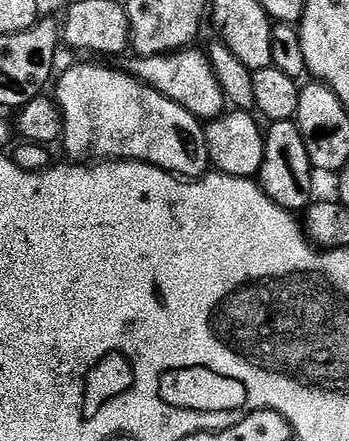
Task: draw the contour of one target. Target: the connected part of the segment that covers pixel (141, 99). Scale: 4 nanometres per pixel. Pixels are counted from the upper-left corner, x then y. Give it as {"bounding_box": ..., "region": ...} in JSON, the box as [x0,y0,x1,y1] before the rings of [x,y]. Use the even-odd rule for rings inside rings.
{"bounding_box":[52,62,210,180],"region":[[[86,62],[66,70],[57,79],[52,97],[62,110],[62,136],[60,146],[66,149],[70,160],[133,160],[148,162],[168,170],[186,180],[197,180],[207,173],[210,153],[206,143],[206,128],[203,119],[197,118],[180,104],[168,100],[151,86],[139,82],[125,69],[113,70],[110,66],[93,66]]]}

